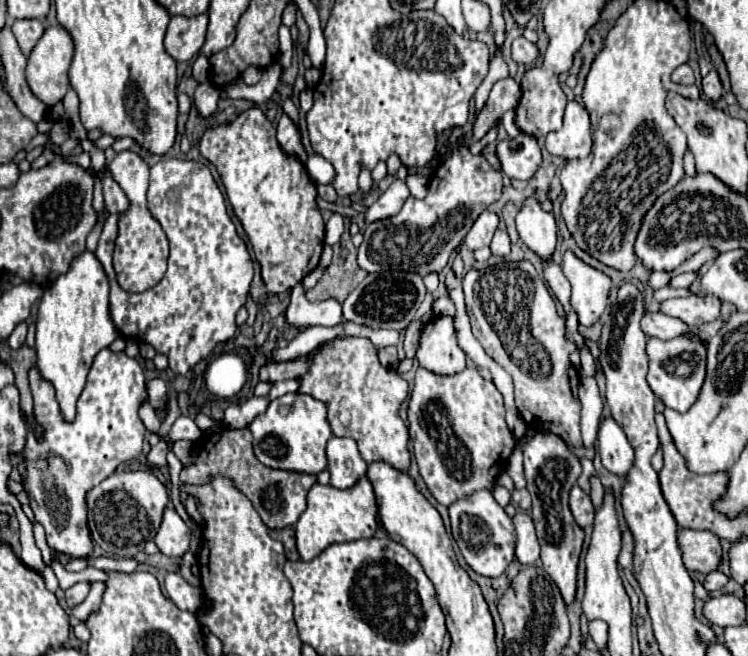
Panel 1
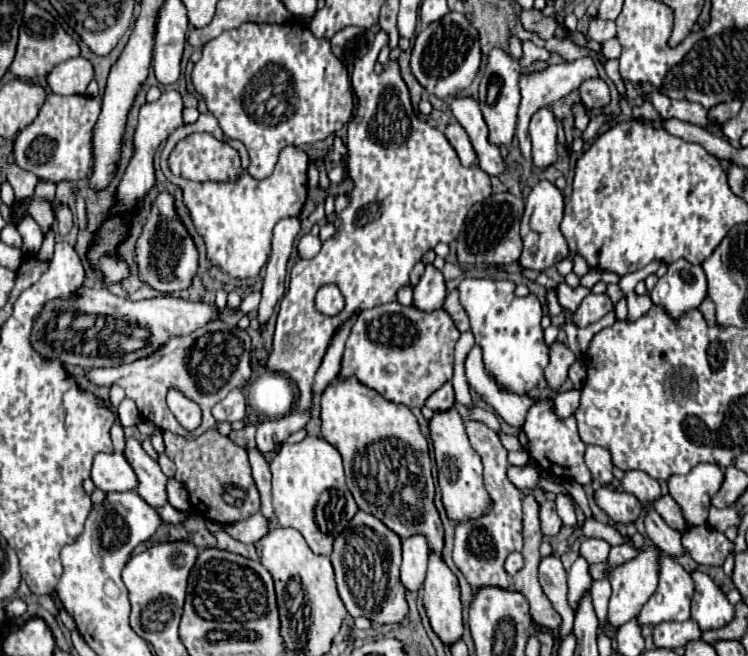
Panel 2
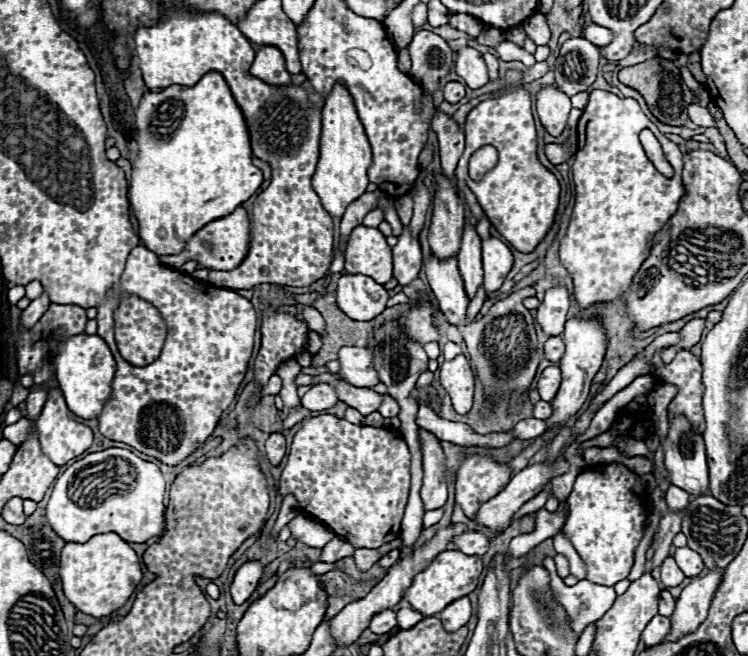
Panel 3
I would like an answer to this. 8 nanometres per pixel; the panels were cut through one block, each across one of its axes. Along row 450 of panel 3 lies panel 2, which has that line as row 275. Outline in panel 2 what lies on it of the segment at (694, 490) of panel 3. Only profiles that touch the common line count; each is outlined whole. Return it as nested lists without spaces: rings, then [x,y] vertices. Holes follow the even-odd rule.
[[[684,258],[668,264],[668,272],[652,288],[654,304],[664,306],[672,318],[680,318],[692,308],[698,308],[706,298],[706,276],[702,266],[694,266]]]

